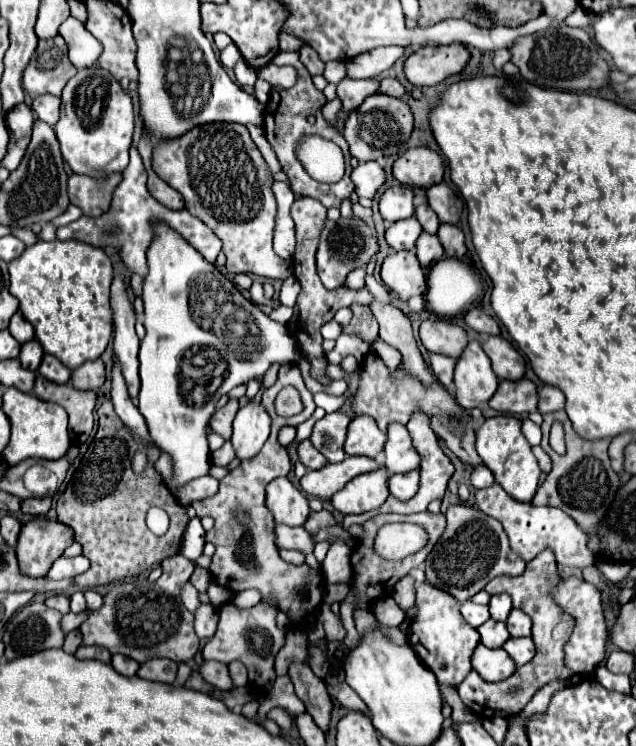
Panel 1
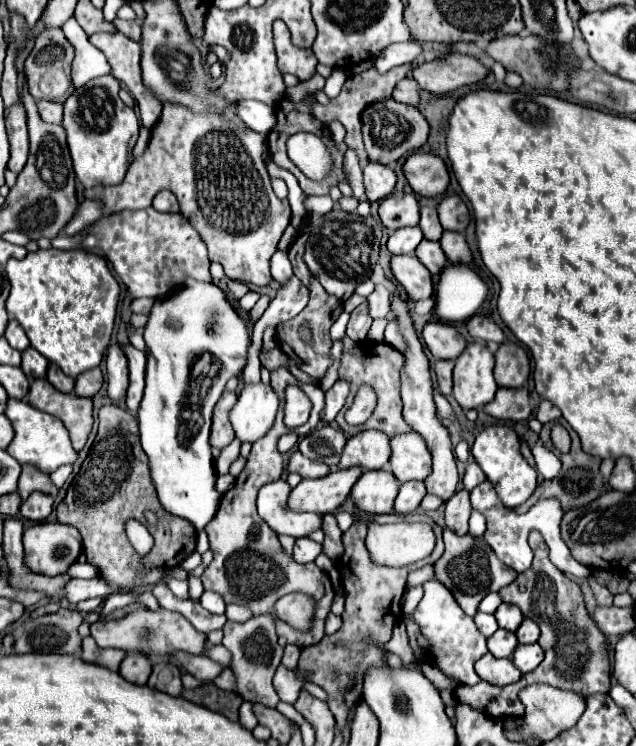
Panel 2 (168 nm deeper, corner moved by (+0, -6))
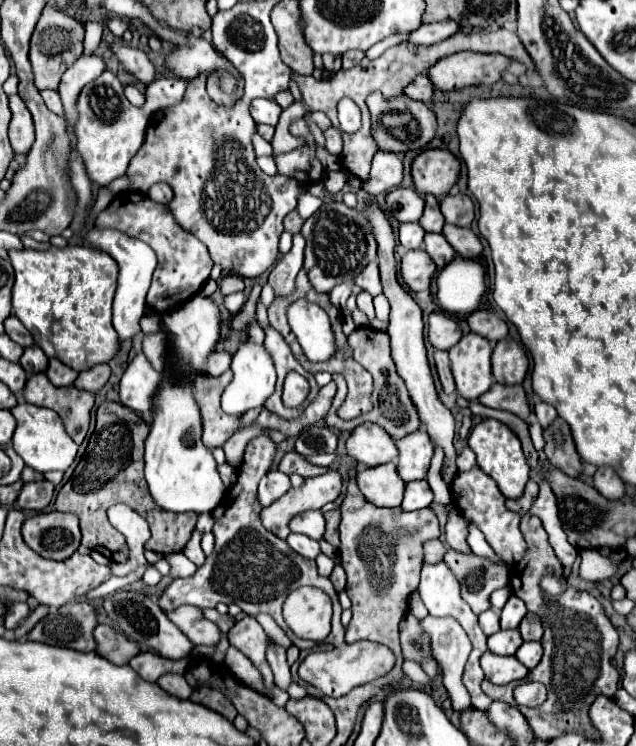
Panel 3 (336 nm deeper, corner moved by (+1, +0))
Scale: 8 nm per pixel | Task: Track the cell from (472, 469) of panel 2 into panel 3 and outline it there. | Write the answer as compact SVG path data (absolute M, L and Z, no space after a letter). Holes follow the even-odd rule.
M463 448L461 454L457 454L457 468L459 470L469 470L475 466L475 454L469 448Z

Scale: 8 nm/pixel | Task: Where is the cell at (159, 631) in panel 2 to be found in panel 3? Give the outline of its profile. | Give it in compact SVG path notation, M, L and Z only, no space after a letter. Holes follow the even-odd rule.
M181 606L173 612L167 612L169 620L195 644L205 644L205 646L215 646L219 640L225 636L217 624L207 620L203 612L195 606Z

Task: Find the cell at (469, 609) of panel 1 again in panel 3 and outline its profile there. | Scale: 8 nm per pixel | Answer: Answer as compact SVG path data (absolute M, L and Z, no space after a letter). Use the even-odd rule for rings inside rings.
M489 608L487 612L479 614L479 624L481 624L481 628L483 628L483 632L487 636L499 632L499 612L495 612L493 608Z

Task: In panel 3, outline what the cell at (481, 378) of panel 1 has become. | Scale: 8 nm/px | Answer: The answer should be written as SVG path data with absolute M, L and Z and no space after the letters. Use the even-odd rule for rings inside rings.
M473 332L465 334L457 346L449 350L449 358L457 392L465 400L477 400L491 388L491 346L483 336Z

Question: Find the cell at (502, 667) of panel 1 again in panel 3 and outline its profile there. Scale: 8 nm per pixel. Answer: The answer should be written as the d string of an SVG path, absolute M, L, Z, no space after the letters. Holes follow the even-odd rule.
M489 650L481 656L481 668L487 680L501 686L515 680L523 680L529 674L529 670L515 656L497 656Z

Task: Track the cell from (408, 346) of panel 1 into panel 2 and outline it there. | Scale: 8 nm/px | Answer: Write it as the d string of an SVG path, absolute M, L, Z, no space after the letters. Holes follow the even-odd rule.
M378 284L376 290L366 298L368 300L368 312L372 318L380 318L382 314L388 314L390 310L390 290L384 284Z

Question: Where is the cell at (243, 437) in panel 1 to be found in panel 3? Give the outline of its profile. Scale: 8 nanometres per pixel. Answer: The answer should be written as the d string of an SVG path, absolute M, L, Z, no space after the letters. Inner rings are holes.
M243 338L237 346L237 352L233 354L231 362L233 378L227 384L223 396L221 396L221 406L227 414L245 414L251 408L261 408L265 400L273 394L275 388L275 366L271 360L271 354L267 354L263 344L253 344L249 338Z

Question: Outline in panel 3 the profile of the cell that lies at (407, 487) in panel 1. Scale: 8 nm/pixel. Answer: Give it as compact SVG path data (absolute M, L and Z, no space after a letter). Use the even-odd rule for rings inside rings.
M415 480L409 482L405 488L405 498L401 508L403 510L419 510L419 508L427 508L433 502L433 492L427 484L427 480Z

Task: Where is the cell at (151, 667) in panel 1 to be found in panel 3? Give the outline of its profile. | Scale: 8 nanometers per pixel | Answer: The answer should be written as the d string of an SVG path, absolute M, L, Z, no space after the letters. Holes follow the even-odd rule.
M165 674L165 676L161 676L157 680L157 684L165 692L169 692L169 694L181 698L181 700L187 700L191 696L191 692L193 692L193 688L187 684L187 680L185 680L183 674Z

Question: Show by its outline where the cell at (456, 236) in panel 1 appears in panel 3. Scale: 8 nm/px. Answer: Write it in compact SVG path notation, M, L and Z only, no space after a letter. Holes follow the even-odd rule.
M445 224L443 236L455 248L455 252L463 258L477 258L483 250L481 240L473 234L471 228L459 228L459 226L453 226L453 224Z

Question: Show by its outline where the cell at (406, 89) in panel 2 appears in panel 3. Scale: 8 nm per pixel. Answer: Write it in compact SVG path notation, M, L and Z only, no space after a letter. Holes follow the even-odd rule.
M421 74L421 76L417 76L405 90L407 90L405 94L407 94L409 98L421 100L421 102L429 104L429 102L433 100L433 90L435 90L435 86L433 86L433 82L429 80L427 74Z

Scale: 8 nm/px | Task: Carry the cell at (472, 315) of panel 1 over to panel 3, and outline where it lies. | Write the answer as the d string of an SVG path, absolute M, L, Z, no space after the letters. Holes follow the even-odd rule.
M477 310L469 318L469 328L471 332L487 338L489 342L499 342L507 336L507 324L493 312L489 310Z

